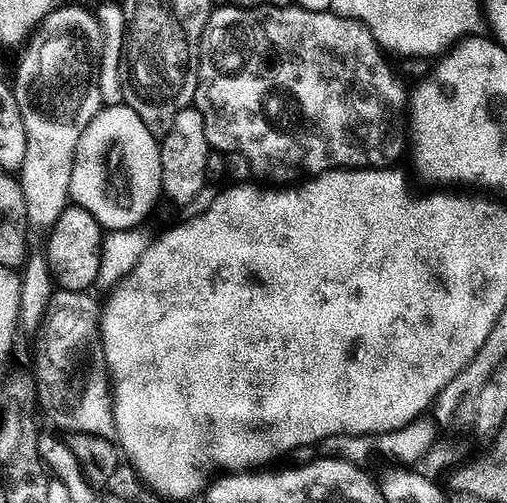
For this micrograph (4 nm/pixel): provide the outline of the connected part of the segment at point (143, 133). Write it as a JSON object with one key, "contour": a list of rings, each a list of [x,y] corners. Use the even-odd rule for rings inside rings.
{"contour":[[[126,103],[103,105],[78,138],[68,193],[71,201],[77,207],[86,209],[100,224],[101,229],[130,229],[139,227],[157,200],[159,202],[161,199],[161,176],[159,139],[142,122],[142,118]]]}

